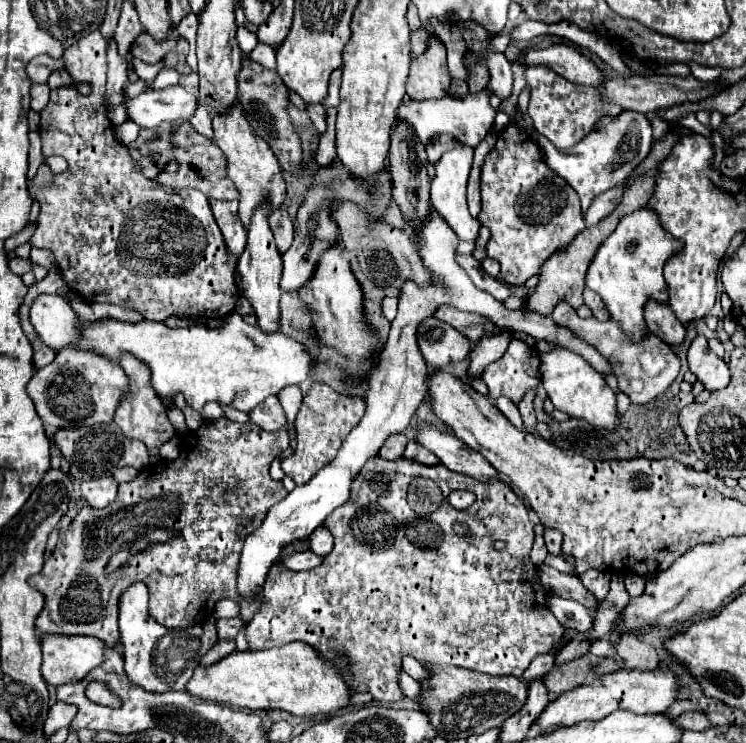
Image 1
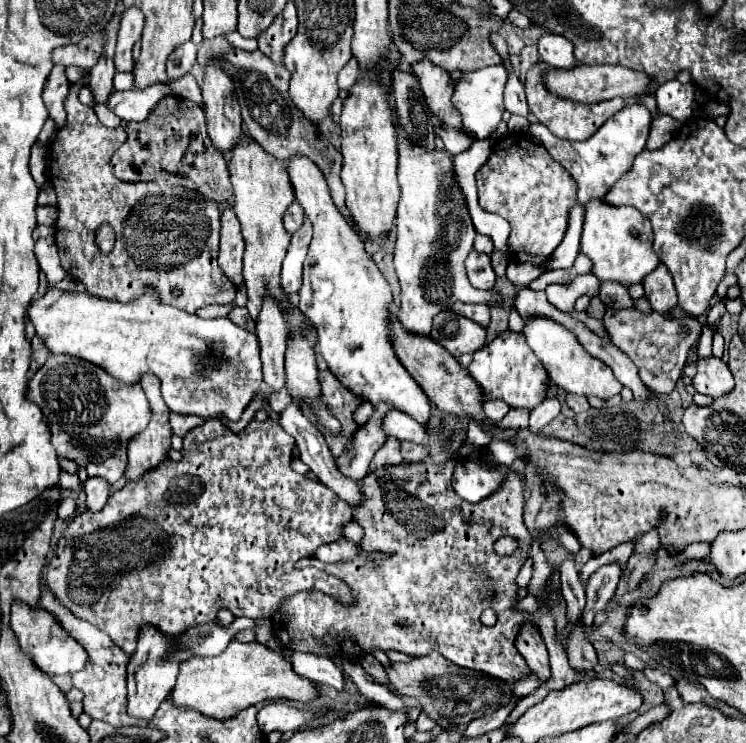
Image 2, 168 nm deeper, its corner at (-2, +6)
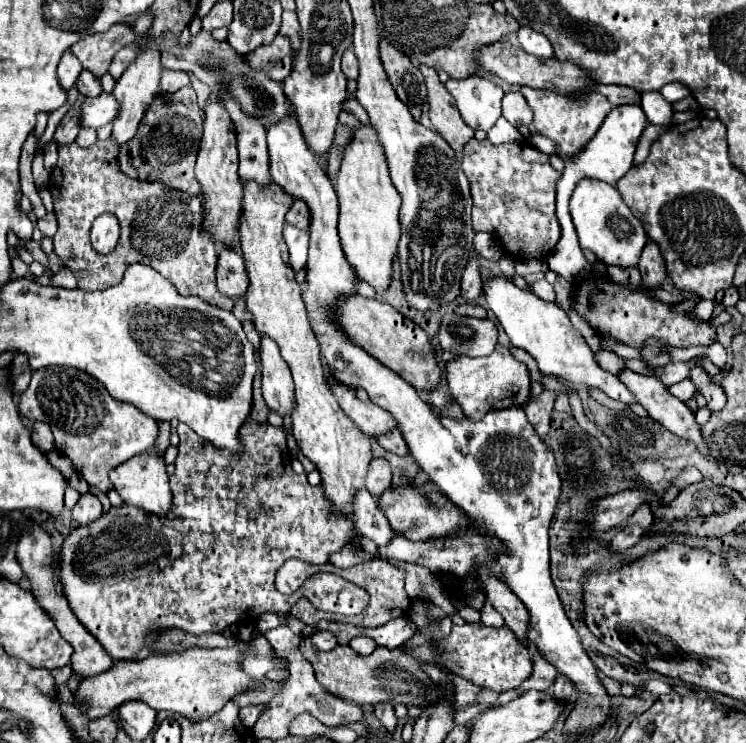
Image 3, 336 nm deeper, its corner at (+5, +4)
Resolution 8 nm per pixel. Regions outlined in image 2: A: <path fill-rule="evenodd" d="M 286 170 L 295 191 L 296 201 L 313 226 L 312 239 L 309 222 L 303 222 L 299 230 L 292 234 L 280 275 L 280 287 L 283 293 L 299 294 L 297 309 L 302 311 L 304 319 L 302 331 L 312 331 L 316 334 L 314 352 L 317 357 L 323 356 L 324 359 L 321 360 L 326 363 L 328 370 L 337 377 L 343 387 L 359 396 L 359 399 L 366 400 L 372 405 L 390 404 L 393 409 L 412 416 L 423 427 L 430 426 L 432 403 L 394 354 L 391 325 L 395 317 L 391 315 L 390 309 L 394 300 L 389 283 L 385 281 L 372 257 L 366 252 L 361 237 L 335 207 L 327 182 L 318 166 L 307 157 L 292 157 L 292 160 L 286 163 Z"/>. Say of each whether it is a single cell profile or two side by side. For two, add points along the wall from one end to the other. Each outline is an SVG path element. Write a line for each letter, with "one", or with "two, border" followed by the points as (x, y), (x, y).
A: two, border (312, 239), (309, 242), (307, 253), (303, 260), (301, 285), (298, 291)

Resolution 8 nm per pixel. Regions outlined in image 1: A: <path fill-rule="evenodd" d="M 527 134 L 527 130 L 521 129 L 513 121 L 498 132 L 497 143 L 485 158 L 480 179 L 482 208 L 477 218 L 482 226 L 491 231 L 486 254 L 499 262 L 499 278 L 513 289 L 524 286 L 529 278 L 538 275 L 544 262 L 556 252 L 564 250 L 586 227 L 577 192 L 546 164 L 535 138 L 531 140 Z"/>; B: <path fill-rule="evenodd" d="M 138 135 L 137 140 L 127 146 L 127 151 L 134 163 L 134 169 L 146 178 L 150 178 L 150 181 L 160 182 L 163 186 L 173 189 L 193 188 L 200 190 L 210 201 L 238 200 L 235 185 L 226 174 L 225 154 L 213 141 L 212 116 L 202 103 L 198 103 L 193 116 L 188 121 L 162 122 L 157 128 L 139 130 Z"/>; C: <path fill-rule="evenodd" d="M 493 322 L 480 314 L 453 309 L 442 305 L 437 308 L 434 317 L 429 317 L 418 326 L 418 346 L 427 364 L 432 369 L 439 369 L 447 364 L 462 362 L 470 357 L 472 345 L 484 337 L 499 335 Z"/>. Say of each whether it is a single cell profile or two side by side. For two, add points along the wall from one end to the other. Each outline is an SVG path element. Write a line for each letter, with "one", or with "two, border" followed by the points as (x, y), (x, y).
A: one
B: two, border (188, 120), (195, 130), (212, 139)
C: two, border (434, 317), (452, 325), (472, 344)

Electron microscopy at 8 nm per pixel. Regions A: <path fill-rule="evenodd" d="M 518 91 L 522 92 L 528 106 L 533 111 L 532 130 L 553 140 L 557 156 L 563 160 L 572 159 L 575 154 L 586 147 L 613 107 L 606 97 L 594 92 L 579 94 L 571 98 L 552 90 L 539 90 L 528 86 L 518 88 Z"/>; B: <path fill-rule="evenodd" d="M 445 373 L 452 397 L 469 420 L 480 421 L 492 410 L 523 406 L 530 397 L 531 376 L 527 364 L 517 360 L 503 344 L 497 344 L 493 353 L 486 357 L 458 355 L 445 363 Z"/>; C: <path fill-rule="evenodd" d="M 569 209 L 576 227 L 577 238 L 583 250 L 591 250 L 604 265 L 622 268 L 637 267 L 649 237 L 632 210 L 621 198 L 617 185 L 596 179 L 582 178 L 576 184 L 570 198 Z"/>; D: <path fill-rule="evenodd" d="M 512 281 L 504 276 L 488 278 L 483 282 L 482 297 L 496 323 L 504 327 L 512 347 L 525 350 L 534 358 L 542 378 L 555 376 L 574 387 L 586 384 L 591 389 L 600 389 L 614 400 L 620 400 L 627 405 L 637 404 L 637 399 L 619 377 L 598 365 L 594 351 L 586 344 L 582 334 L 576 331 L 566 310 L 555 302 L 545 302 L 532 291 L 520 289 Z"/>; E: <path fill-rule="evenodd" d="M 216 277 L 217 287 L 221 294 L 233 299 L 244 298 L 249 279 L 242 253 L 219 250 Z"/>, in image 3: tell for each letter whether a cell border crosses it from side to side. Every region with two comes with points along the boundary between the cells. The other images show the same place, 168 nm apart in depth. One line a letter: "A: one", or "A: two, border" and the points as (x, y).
A: one
B: one
C: one
D: one
E: one

